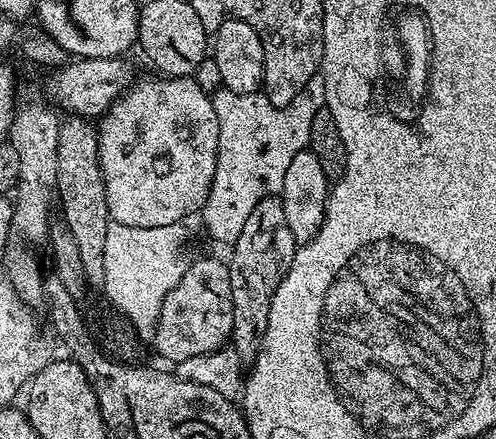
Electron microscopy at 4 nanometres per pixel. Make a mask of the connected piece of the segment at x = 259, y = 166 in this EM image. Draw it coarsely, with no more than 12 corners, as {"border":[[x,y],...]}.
{"border":[[322,74],[288,107],[211,95],[219,152],[203,227],[234,245],[278,196],[325,106]]}

